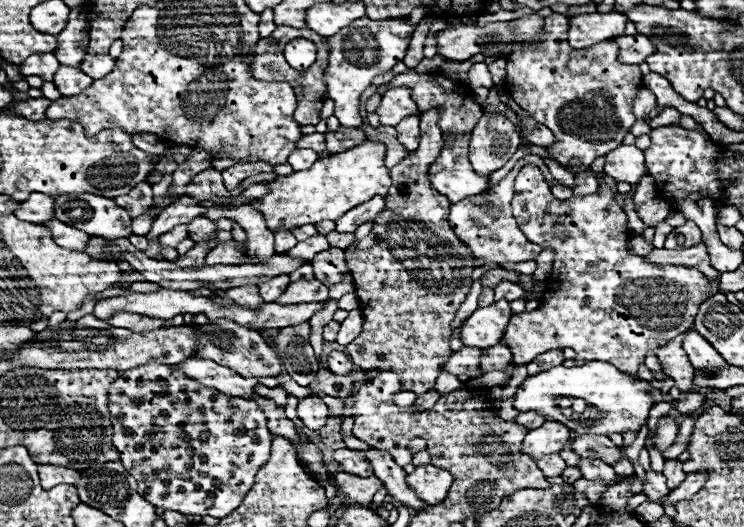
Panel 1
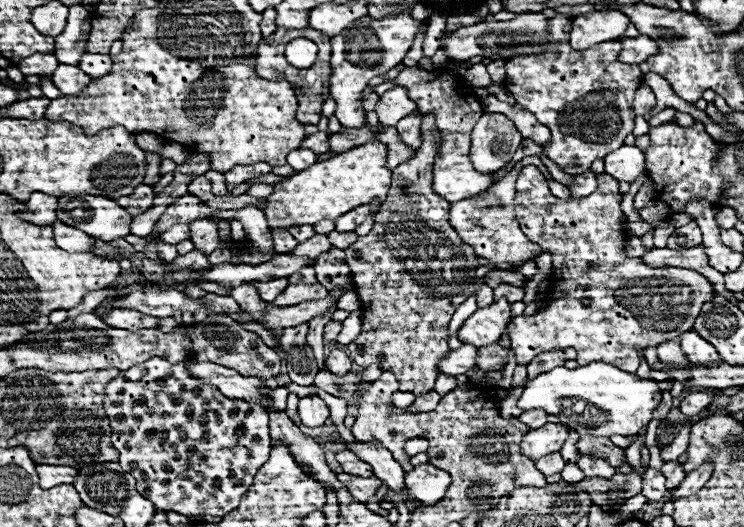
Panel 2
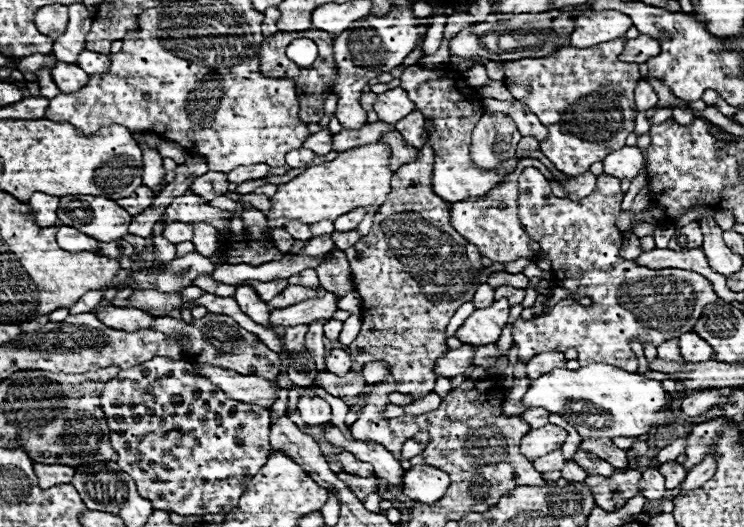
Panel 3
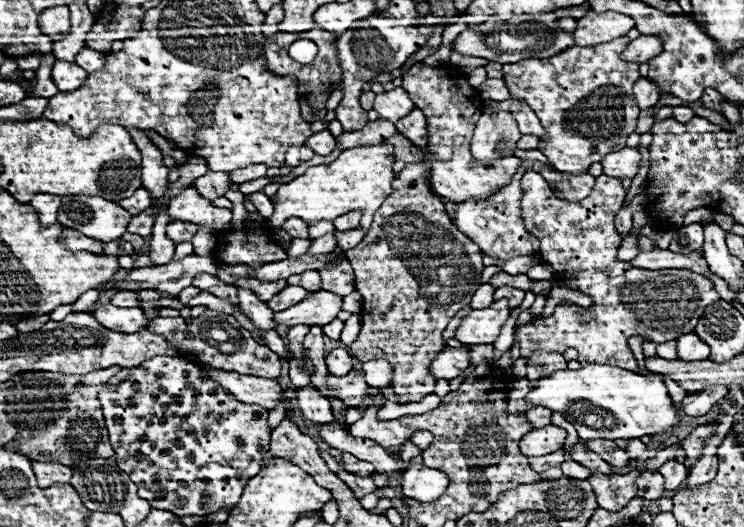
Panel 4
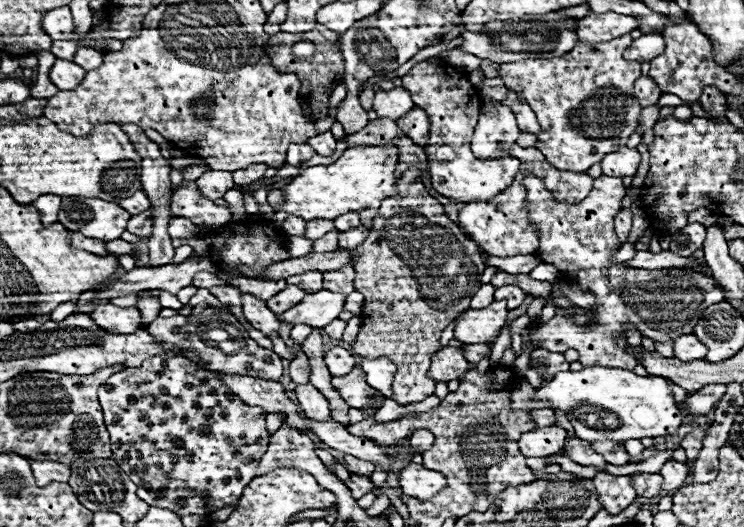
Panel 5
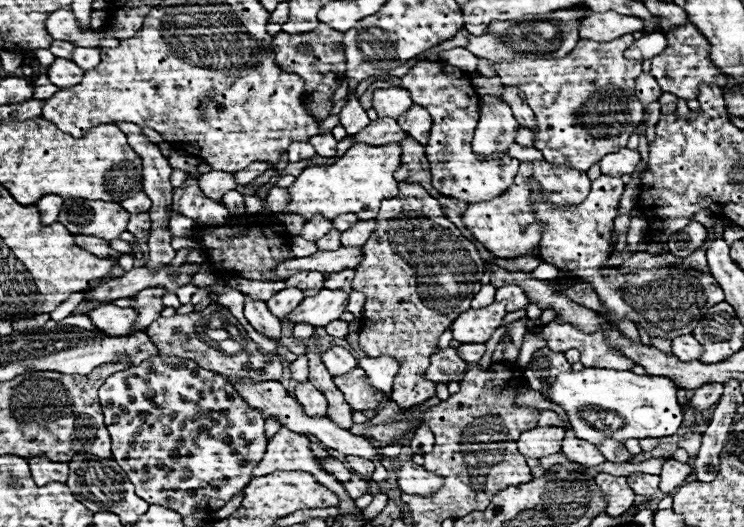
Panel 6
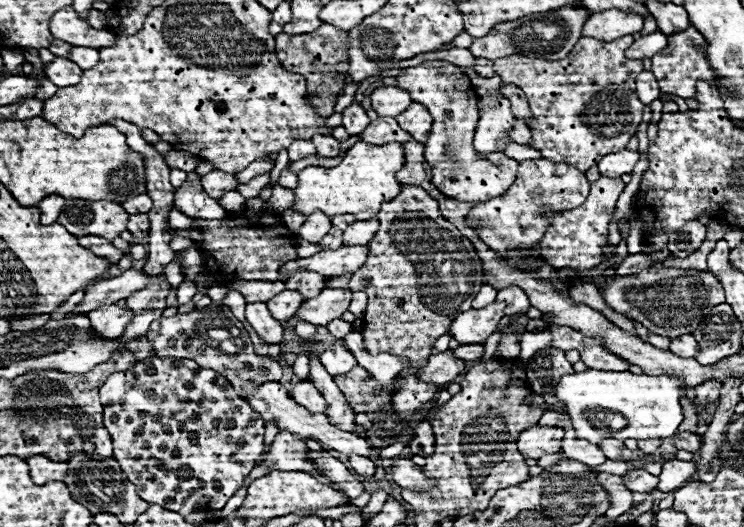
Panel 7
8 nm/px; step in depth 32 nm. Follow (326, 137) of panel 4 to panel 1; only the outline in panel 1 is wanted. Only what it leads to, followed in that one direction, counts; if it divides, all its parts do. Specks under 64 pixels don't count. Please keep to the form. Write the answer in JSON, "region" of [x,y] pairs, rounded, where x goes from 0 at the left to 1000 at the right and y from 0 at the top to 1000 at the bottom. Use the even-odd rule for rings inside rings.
{"region":[[[425,250],[425,254],[411,254],[403,262],[403,269],[398,269],[398,281],[417,281],[417,285],[425,285],[425,288],[435,288],[435,254]]]}

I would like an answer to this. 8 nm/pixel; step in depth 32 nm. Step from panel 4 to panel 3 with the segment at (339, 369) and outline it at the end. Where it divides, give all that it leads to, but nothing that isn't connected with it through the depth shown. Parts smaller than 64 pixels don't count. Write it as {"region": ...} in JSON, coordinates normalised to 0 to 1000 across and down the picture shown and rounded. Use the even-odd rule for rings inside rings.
{"region":[[[446,664],[444,676],[438,679],[438,702],[452,710],[452,713],[462,713],[473,702],[473,683],[468,676],[468,668],[462,664]]]}

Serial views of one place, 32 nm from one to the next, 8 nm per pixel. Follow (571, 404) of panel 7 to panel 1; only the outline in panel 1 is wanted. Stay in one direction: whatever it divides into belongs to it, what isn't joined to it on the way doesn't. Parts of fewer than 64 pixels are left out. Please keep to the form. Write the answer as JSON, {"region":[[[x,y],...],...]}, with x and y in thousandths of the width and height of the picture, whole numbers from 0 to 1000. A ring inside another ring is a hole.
{"region":[[[796,683],[796,687],[788,687],[785,694],[772,694],[772,698],[745,694],[739,702],[723,706],[718,713],[707,713],[691,748],[691,774],[696,782],[723,782],[734,793],[745,793],[777,824],[785,824],[785,820],[793,820],[793,824],[831,820],[831,824],[836,824],[841,816],[860,816],[860,808],[868,801],[871,782],[879,770],[879,763],[871,755],[871,736],[874,736],[874,725],[852,721],[852,717],[841,713],[839,706],[828,702],[817,687]],[[750,751],[782,755],[782,759],[788,759],[788,767],[798,770],[806,789],[788,805],[782,805],[777,797],[766,797],[755,786],[755,774],[747,770],[745,759]]]}

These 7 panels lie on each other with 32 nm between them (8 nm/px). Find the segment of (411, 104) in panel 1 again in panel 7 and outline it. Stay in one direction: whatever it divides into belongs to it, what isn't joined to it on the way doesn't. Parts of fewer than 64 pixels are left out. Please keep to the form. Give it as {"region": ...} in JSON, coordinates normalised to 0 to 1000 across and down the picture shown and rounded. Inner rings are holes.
{"region":[[[530,163],[505,167],[497,186],[500,186],[500,205],[508,213],[511,224],[516,224],[516,220],[532,224],[535,216],[540,216],[554,197],[551,178],[546,171],[530,167]]]}

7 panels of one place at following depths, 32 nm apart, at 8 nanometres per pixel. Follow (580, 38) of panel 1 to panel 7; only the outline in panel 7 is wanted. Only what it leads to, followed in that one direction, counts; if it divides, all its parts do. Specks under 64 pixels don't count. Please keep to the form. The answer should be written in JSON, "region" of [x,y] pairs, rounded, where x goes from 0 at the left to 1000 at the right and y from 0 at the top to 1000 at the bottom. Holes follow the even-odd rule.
{"region":[[[831,19],[798,23],[782,49],[782,68],[801,72],[809,80],[823,80],[841,65],[855,65],[863,57],[866,34],[858,27],[839,27]]]}

